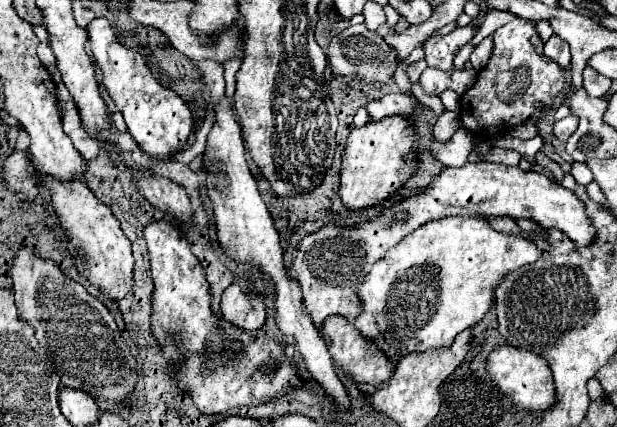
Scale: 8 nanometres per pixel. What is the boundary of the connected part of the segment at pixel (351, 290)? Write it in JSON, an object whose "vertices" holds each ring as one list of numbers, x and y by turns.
{"vertices":[[466,162,460,168,444,168,418,196,410,196,382,208,378,218,370,218,356,226,326,224,300,242,294,268,298,272,304,304,312,322,320,326,332,314,340,314,344,318,360,316,362,302,356,290,364,282,370,268,388,252,388,248,398,244,408,232,416,230,420,224,426,224,428,220,458,214,536,220,544,228,562,230,578,246,588,246,596,238,596,228,586,216,584,202,572,190,556,184,552,178,540,172,524,172,518,166,494,162]]}

